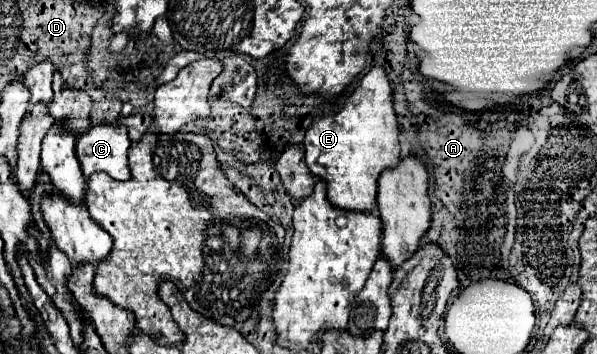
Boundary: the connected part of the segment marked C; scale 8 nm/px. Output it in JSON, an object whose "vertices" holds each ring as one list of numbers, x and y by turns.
{"vertices":[[114,125,90,127,76,141,76,157,86,179,92,173,104,171,116,181,128,181,132,175,128,165,128,149,130,139,126,127]]}

